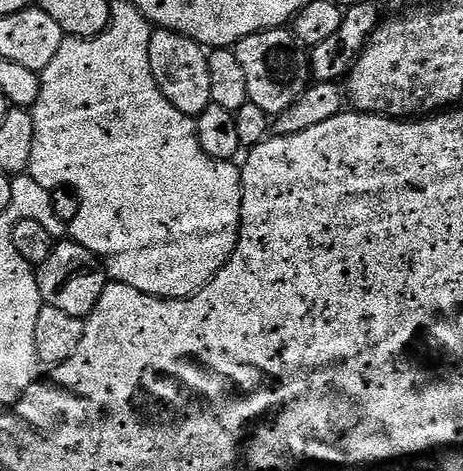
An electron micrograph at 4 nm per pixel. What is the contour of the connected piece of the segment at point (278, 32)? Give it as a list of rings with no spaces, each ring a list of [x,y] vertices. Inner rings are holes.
[[[289,28],[269,29],[248,35],[232,48],[248,82],[249,101],[256,103],[260,111],[271,115],[288,111],[312,84],[310,54]]]

